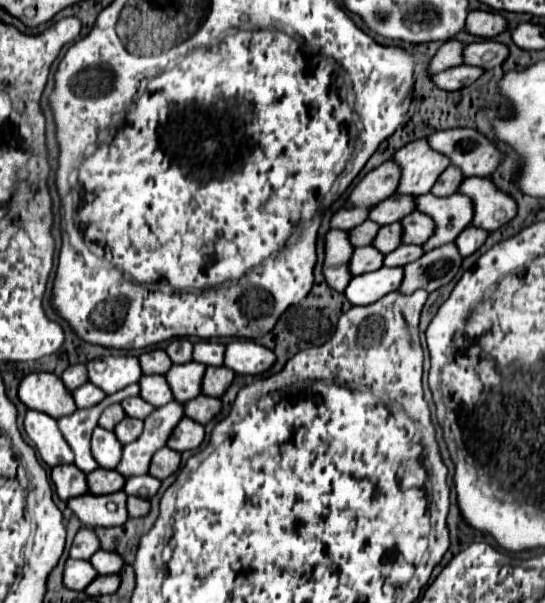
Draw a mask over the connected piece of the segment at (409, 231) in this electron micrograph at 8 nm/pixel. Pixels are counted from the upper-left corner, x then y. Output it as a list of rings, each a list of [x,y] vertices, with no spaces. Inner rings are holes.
[[[421,211],[407,215],[401,221],[401,225],[403,225],[403,243],[423,245],[433,235],[433,221],[427,219],[427,215],[421,215]]]

